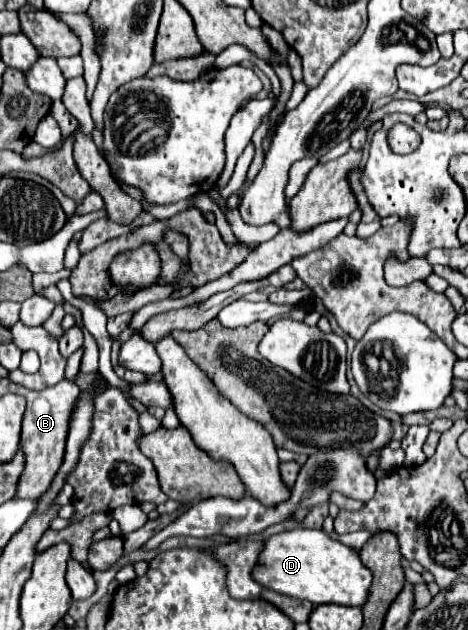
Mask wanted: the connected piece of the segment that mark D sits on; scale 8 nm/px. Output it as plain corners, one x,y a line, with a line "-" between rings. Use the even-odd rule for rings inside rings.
307,528
287,530
267,538
251,576
261,586
291,598
309,600
311,604
335,602
345,606
361,606
367,600
373,578
371,572
361,564
357,552
339,540
333,540
323,530

